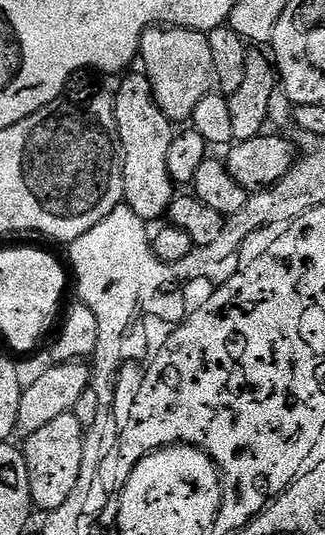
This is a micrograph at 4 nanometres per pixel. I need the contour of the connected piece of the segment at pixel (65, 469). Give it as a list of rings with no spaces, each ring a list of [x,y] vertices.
[[[71,412],[58,417],[57,420],[50,421],[46,427],[40,428],[40,432],[32,432],[30,438],[25,439],[24,453],[28,464],[28,480],[30,481],[30,500],[35,507],[38,506],[42,512],[51,512],[60,508],[64,500],[72,493],[72,488],[76,488],[76,480],[80,480],[80,464],[84,460],[84,422],[78,419],[77,413]]]

